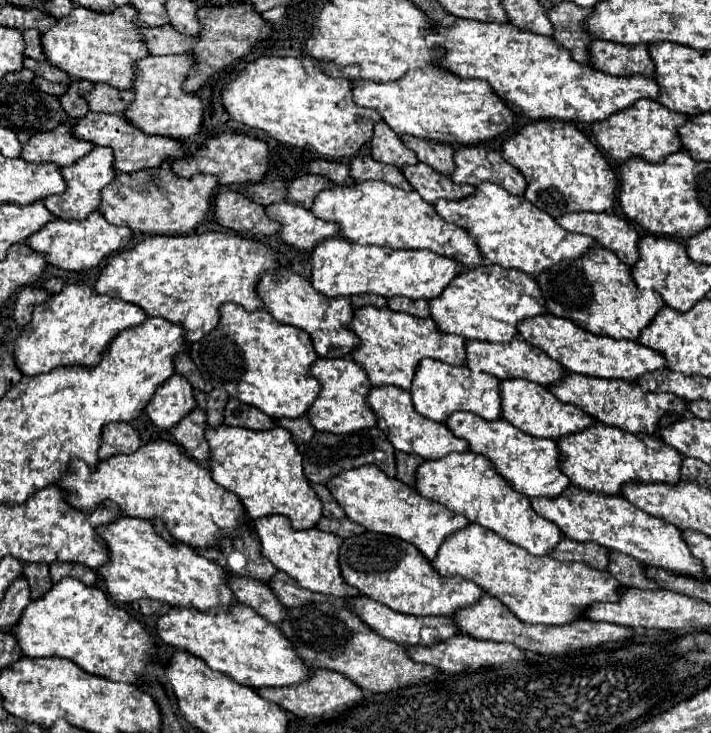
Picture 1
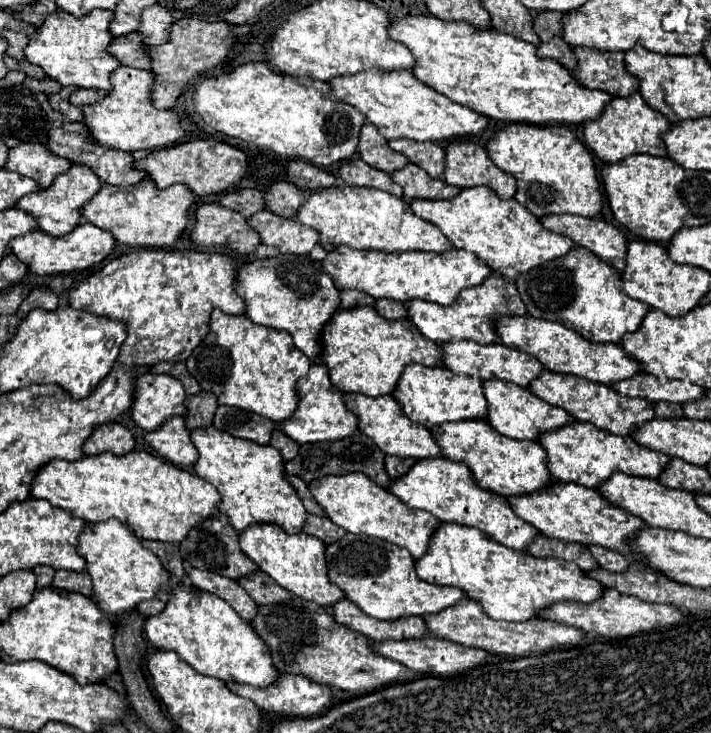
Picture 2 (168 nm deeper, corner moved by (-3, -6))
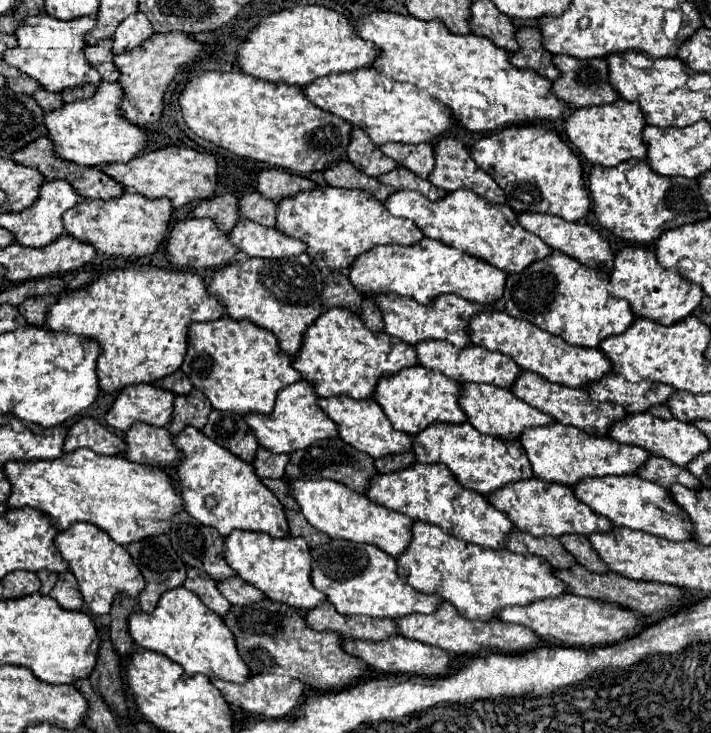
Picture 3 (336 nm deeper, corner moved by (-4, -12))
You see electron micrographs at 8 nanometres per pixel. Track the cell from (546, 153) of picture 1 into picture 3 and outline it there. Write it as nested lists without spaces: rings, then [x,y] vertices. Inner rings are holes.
[[[509,126],[481,138],[471,148],[471,158],[505,192],[507,204],[515,212],[541,212],[577,222],[589,214],[591,200],[583,180],[583,166],[577,154],[561,136],[545,126]]]

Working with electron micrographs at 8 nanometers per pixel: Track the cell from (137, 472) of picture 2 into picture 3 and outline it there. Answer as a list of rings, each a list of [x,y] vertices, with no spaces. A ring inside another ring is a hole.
[[[89,448],[47,462],[9,462],[5,472],[13,486],[9,508],[37,508],[45,512],[59,530],[67,530],[75,522],[91,522],[103,528],[121,546],[167,534],[173,516],[185,506],[171,476],[161,468],[143,466],[123,456],[97,454]]]

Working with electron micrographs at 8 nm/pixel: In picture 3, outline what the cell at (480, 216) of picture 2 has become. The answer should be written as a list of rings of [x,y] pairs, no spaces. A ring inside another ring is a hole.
[[[399,190],[391,194],[391,200],[385,200],[385,208],[393,216],[413,220],[427,238],[439,240],[469,256],[485,260],[507,274],[523,272],[527,266],[547,258],[553,252],[539,236],[519,226],[517,214],[507,204],[491,206],[487,200],[471,190],[455,190],[437,202],[427,200],[419,192]]]

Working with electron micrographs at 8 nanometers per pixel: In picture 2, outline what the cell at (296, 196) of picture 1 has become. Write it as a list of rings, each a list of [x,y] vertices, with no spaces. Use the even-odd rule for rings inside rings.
[[[274,182],[264,192],[266,210],[282,216],[282,218],[294,218],[300,204],[306,200],[306,192],[292,186],[290,182]]]

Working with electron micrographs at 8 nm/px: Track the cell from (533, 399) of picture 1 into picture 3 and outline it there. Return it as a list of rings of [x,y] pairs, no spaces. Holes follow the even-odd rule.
[[[461,384],[461,388],[461,408],[467,414],[471,426],[475,426],[481,434],[489,434],[503,440],[517,440],[525,428],[549,426],[553,422],[549,414],[543,414],[527,402],[519,400],[507,388],[495,388],[493,384]]]

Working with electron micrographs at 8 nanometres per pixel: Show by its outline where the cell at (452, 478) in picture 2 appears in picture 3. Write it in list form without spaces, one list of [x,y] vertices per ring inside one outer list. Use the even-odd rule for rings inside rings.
[[[411,464],[411,468],[391,472],[391,474],[377,474],[371,480],[371,488],[367,494],[373,502],[387,506],[395,512],[409,516],[411,520],[421,520],[427,524],[439,526],[443,532],[463,538],[467,542],[501,550],[507,546],[507,538],[513,532],[513,522],[505,512],[493,508],[485,496],[463,488],[451,470],[445,464]]]

